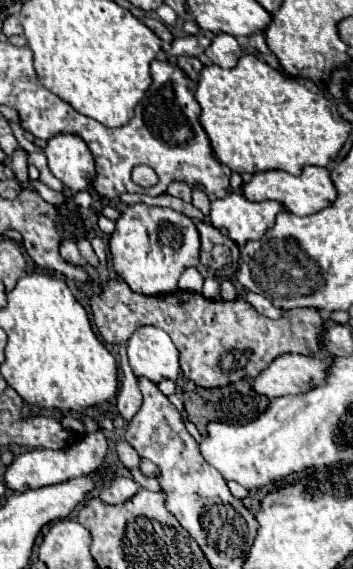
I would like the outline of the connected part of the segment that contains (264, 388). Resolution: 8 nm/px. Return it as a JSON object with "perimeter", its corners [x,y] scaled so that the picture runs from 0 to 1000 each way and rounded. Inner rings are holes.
{"perimeter":[[[802,622],[785,626],[717,671],[728,692],[785,699],[853,692],[915,675],[932,640],[892,626]]]}

